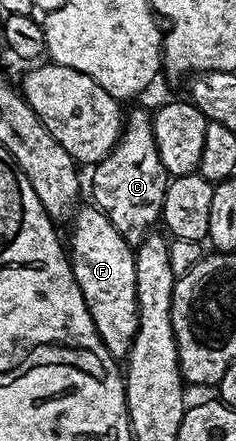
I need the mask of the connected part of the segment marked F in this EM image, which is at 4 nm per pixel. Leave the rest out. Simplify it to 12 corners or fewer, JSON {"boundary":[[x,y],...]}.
{"boundary":[[95,205],[67,239],[74,280],[113,358],[138,332],[133,247]]}

